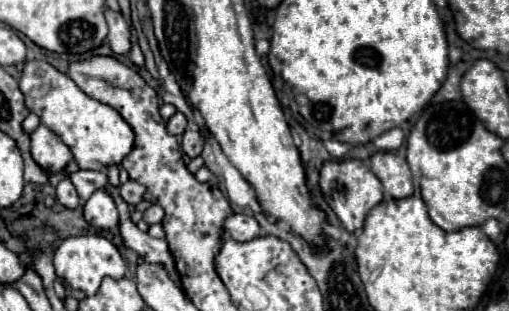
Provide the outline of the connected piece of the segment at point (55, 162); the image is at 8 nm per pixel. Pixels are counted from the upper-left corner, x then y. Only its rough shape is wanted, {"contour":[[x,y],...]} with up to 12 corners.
{"contour":[[43,123],[31,133],[31,155],[49,173],[73,161],[71,149]]}

